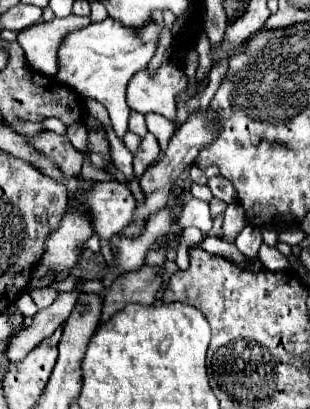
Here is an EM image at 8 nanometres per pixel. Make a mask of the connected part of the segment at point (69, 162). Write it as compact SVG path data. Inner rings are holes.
M44 130L32 138L28 138L30 144L34 144L34 148L38 148L38 152L50 156L50 160L54 160L54 164L58 164L58 170L70 178L70 176L78 176L80 168L82 168L82 154L70 144L70 140L66 136L60 136L56 132Z

